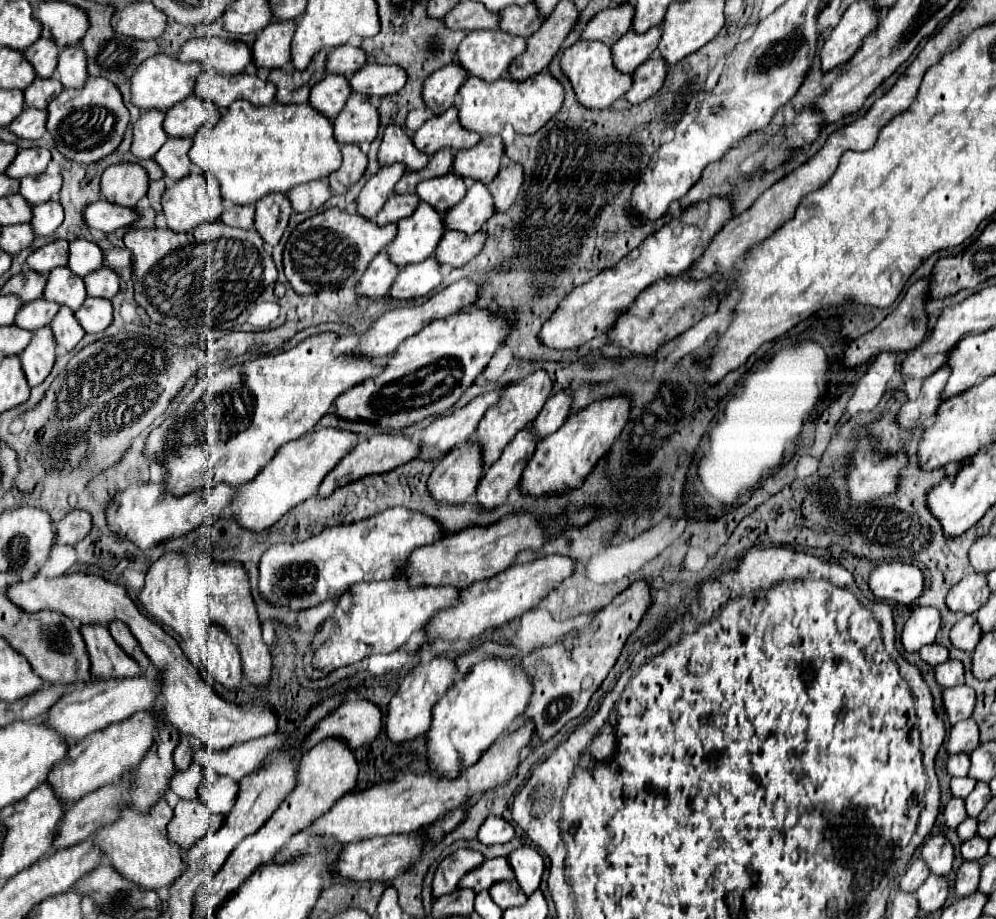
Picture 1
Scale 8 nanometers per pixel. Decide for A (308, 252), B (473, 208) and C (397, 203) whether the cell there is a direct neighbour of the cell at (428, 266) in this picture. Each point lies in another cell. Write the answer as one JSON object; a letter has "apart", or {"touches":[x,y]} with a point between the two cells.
{"A":"apart","B":"apart","C":"apart"}

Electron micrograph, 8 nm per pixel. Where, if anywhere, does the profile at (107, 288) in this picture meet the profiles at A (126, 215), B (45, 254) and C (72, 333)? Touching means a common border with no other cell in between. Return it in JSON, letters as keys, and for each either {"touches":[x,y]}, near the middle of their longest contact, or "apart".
{"A":"apart","B":"apart","C":"apart"}

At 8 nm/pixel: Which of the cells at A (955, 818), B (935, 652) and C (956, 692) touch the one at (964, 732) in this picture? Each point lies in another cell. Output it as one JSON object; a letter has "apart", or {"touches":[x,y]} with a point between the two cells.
{"A":"apart","B":"apart","C":{"touches":[961,720]}}

